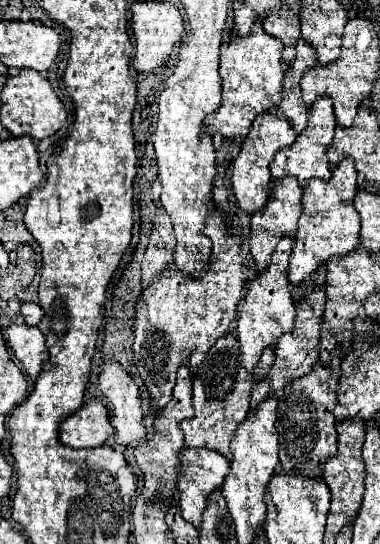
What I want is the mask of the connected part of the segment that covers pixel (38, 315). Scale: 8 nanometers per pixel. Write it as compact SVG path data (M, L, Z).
M22 303L20 315L24 317L24 323L28 323L28 325L38 325L44 313L42 313L40 305L36 305L36 303Z

